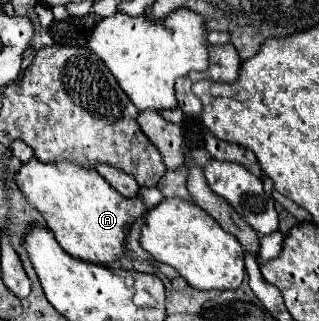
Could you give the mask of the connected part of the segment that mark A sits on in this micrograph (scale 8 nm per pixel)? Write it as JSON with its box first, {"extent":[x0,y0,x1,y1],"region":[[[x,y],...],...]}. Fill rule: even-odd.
{"extent":[17,160,163,264],"region":[[[31,160],[19,168],[17,184],[27,200],[43,214],[47,228],[55,234],[61,248],[69,256],[93,264],[109,264],[129,254],[129,228],[149,210],[149,206],[157,206],[163,200],[163,194],[157,188],[139,188],[141,192],[137,192],[137,196],[127,198],[111,188],[95,170],[67,160],[49,164]]]}

